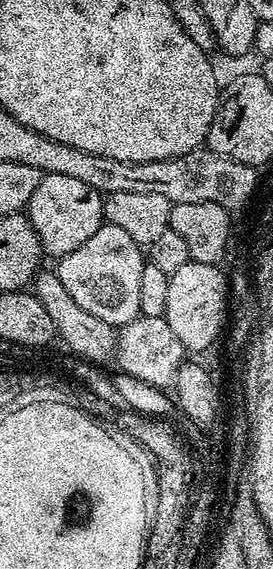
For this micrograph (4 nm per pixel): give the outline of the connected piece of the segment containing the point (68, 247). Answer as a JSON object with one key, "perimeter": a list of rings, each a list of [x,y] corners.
{"perimeter":[[[45,173],[41,176],[38,187],[34,187],[34,195],[30,195],[26,216],[34,227],[45,254],[49,258],[52,256],[53,259],[59,259],[70,255],[70,251],[78,251],[78,247],[82,247],[82,243],[86,243],[86,239],[90,239],[90,235],[94,235],[94,231],[98,231],[98,227],[105,224],[104,197],[94,187],[86,186],[73,176]]]}

